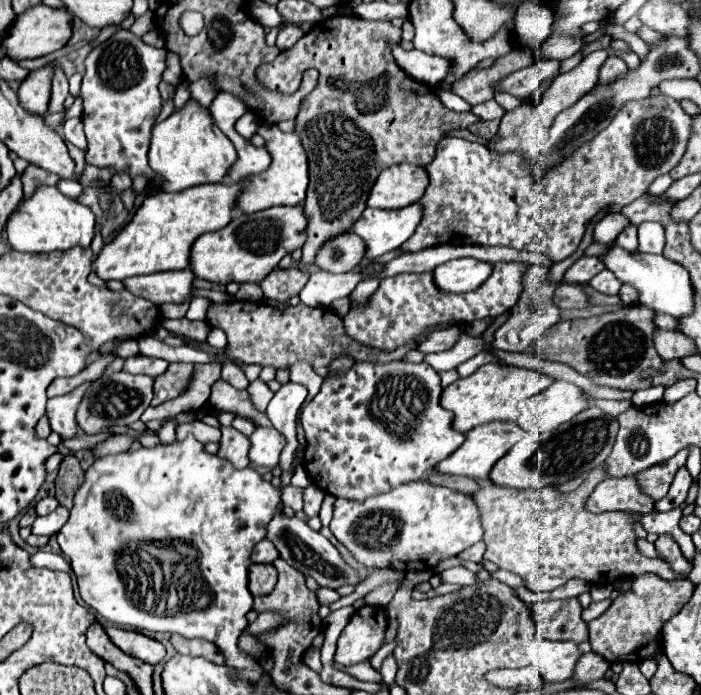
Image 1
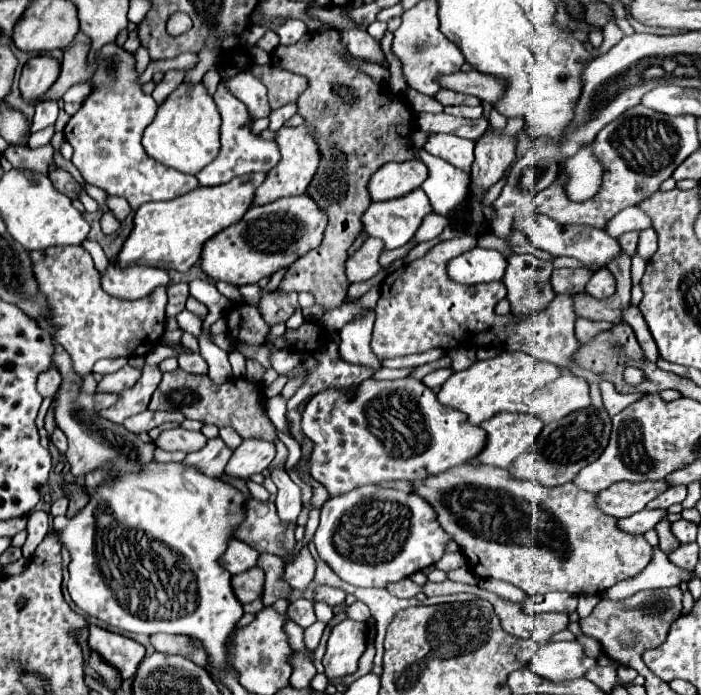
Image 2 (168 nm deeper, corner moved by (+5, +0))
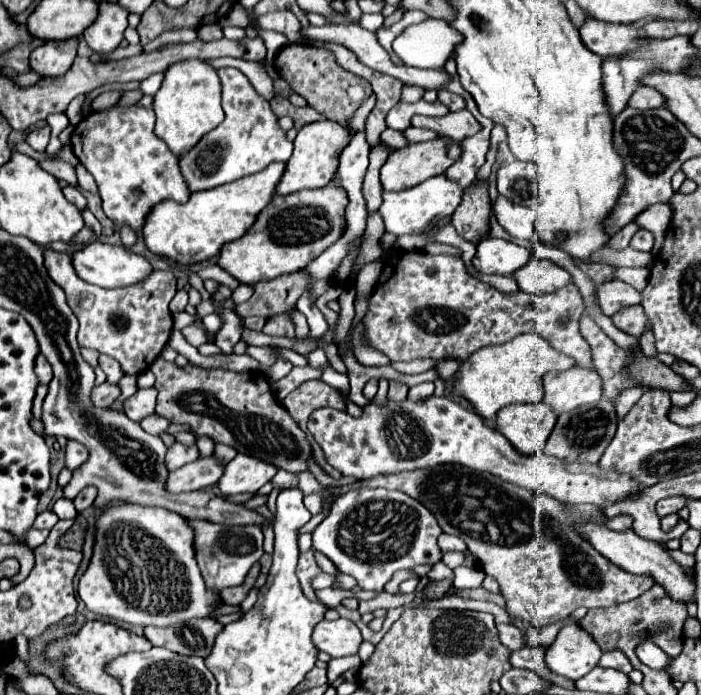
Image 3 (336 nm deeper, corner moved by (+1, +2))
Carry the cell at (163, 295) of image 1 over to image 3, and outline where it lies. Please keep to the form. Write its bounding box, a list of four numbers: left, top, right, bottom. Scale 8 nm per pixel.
[71,241,151,287]

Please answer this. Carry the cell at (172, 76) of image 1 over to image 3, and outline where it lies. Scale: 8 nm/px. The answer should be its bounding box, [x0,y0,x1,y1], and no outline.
[139,73,163,95]

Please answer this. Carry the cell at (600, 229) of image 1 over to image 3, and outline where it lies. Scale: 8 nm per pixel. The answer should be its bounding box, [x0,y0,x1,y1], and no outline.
[635,203,671,257]

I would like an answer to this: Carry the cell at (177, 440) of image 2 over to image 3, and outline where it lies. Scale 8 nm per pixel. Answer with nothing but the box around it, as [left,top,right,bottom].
[165,443,199,471]

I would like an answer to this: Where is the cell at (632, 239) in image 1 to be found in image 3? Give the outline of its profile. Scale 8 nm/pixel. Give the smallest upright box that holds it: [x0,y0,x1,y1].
[631,229,653,251]

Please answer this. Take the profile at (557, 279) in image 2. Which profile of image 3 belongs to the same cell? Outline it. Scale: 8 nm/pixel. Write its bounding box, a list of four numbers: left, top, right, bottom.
[511,259,571,295]

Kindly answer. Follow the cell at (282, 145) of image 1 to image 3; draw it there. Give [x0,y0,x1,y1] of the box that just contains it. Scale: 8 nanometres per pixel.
[277,121,351,195]

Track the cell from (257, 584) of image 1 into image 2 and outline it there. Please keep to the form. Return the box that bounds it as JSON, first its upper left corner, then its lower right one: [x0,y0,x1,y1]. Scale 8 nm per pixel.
[231,567,265,603]

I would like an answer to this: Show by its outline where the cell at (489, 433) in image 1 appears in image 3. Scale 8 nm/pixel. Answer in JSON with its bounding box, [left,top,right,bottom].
[497,403,557,455]

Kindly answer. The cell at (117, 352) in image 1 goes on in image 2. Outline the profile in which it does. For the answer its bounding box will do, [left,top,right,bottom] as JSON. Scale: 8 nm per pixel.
[93,357,129,373]

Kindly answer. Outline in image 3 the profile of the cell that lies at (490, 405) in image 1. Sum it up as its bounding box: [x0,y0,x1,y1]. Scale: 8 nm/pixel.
[455,333,575,419]

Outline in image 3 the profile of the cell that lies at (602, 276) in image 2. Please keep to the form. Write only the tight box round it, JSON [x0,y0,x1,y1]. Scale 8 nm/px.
[599,281,643,317]

